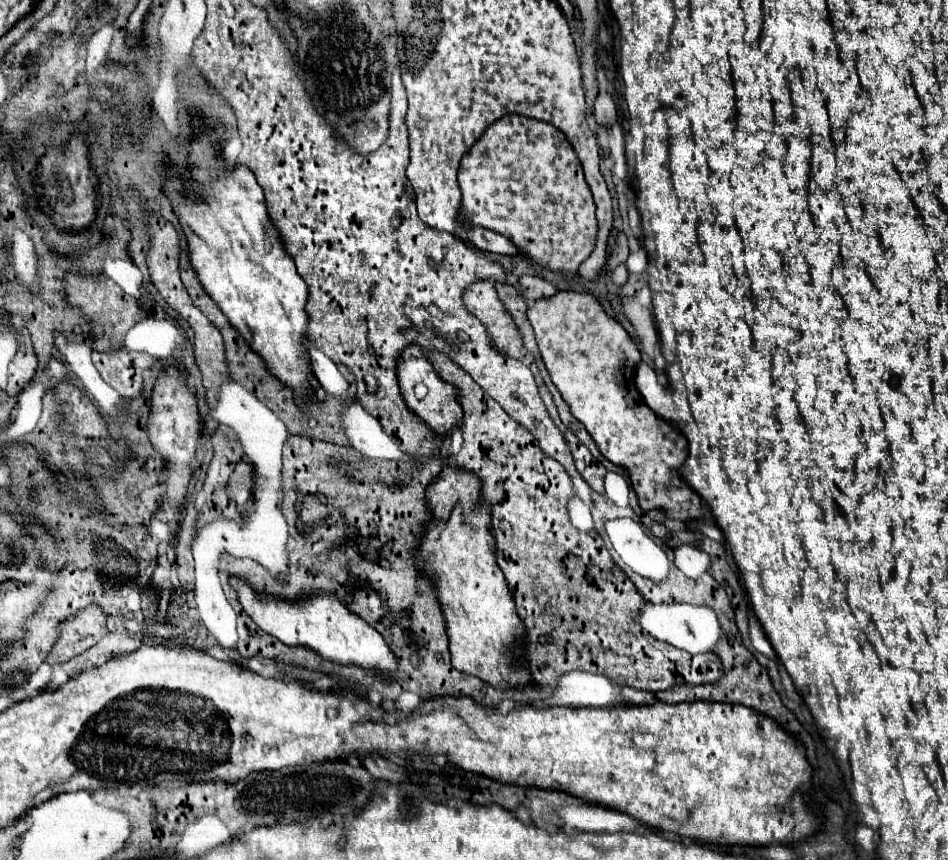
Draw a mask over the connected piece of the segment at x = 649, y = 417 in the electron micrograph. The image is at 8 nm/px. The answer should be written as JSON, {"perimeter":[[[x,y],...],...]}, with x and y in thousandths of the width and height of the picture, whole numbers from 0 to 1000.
{"perimeter":[[[590,337],[583,347],[566,349],[558,358],[556,367],[564,384],[566,400],[583,447],[592,456],[594,465],[602,472],[604,484],[619,498],[632,526],[645,540],[661,547],[666,565],[674,579],[674,588],[680,595],[701,593],[704,602],[720,609],[742,602],[744,593],[739,588],[739,579],[735,579],[735,574],[716,553],[716,544],[725,535],[725,512],[708,491],[704,493],[701,488],[693,486],[693,481],[678,467],[674,453],[670,451],[670,428],[676,421],[676,412],[659,381],[649,374],[623,342],[600,337]]]}

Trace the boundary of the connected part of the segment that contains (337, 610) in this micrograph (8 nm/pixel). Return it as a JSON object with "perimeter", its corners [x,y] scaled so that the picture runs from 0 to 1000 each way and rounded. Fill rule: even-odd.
{"perimeter":[[[244,672],[244,679],[248,681],[252,691],[252,700],[256,709],[271,723],[275,733],[290,740],[303,751],[324,751],[332,758],[336,758],[341,765],[358,770],[358,772],[379,772],[385,777],[398,777],[404,784],[415,781],[419,777],[419,767],[415,758],[410,756],[404,740],[391,730],[385,721],[381,721],[377,714],[368,712],[351,691],[330,691],[322,700],[301,700],[296,695],[275,693],[271,691],[261,677],[252,672]]]}

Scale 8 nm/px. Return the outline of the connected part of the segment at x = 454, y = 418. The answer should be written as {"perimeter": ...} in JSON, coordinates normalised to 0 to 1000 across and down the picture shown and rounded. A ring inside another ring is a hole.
{"perimeter":[[[436,400],[423,412],[419,437],[421,437],[423,458],[425,458],[431,477],[438,479],[442,486],[446,486],[459,500],[461,507],[474,505],[476,498],[484,495],[484,491],[486,491],[486,472],[482,470],[482,451],[474,449],[472,444],[467,444],[463,440],[463,435],[455,426],[455,421],[446,414],[446,407],[442,402]]]}

